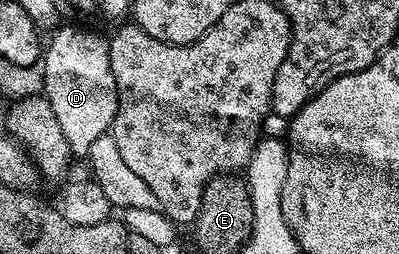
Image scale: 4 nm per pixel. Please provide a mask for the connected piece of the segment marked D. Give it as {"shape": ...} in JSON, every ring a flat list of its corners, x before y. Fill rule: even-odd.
{"shape":[[64,25,51,36,42,60,44,96,56,114,71,152,84,157,92,143,113,126,118,110,118,88,112,75,109,44,96,33]]}

